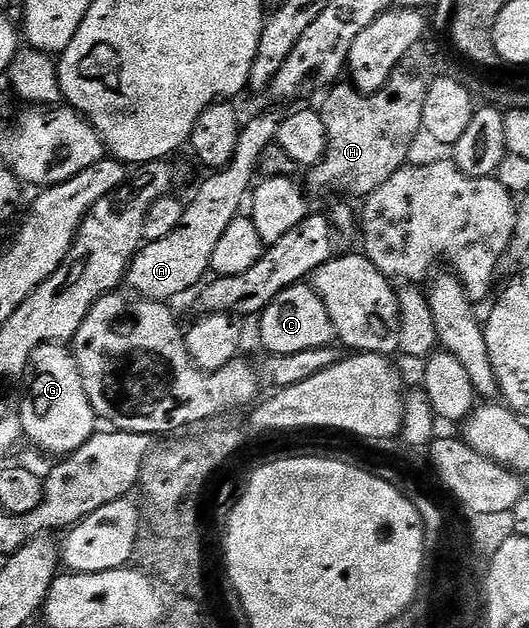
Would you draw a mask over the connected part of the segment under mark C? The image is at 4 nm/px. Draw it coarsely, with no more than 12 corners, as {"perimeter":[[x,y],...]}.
{"perimeter":[[310,284],[281,291],[263,310],[259,337],[277,355],[336,340]]}

